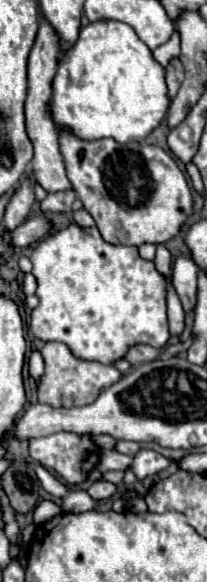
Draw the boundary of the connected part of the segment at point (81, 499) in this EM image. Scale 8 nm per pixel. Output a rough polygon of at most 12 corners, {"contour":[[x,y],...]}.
{"contour":[[76,489],[62,499],[62,509],[82,513],[106,501],[94,501],[84,489]]}

